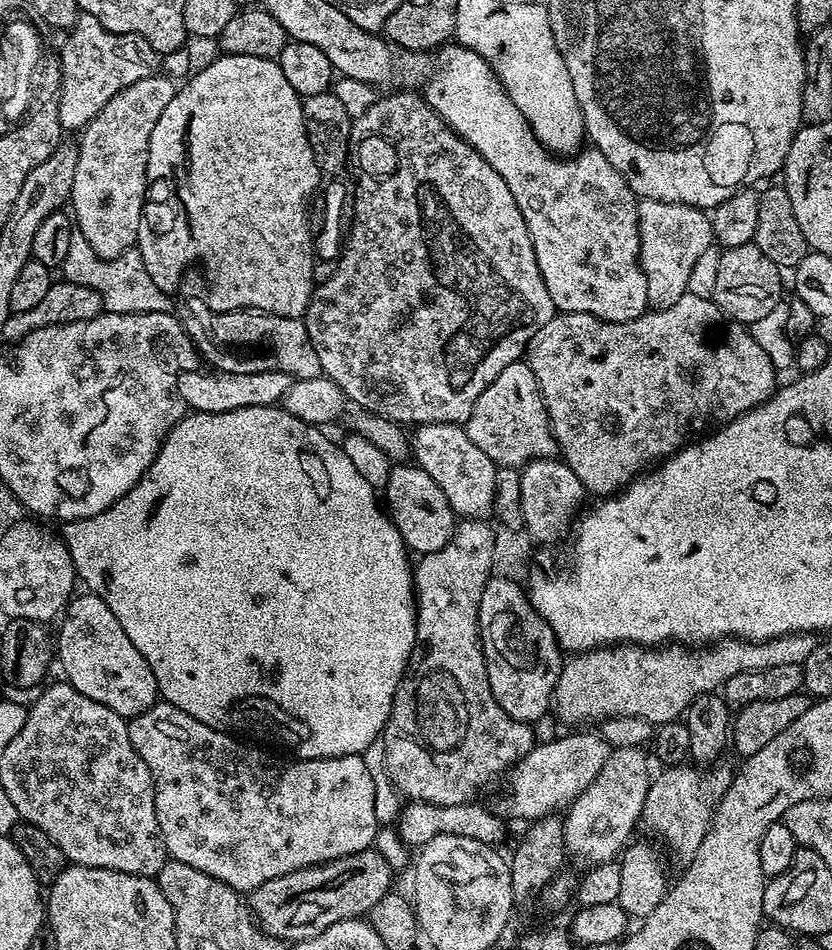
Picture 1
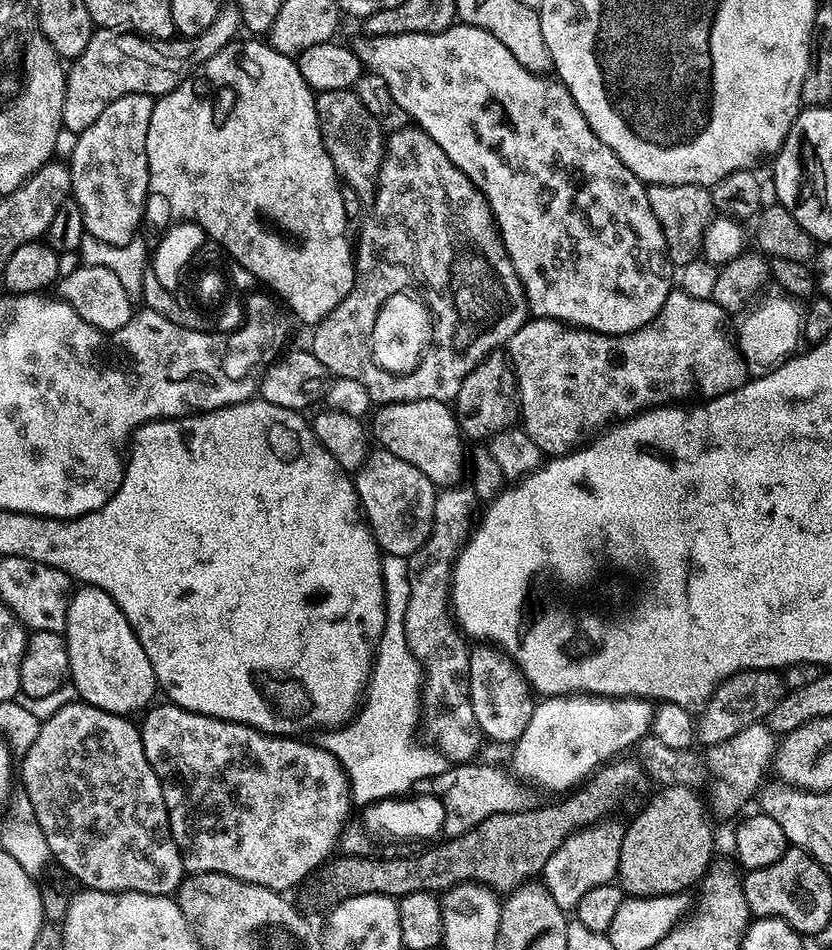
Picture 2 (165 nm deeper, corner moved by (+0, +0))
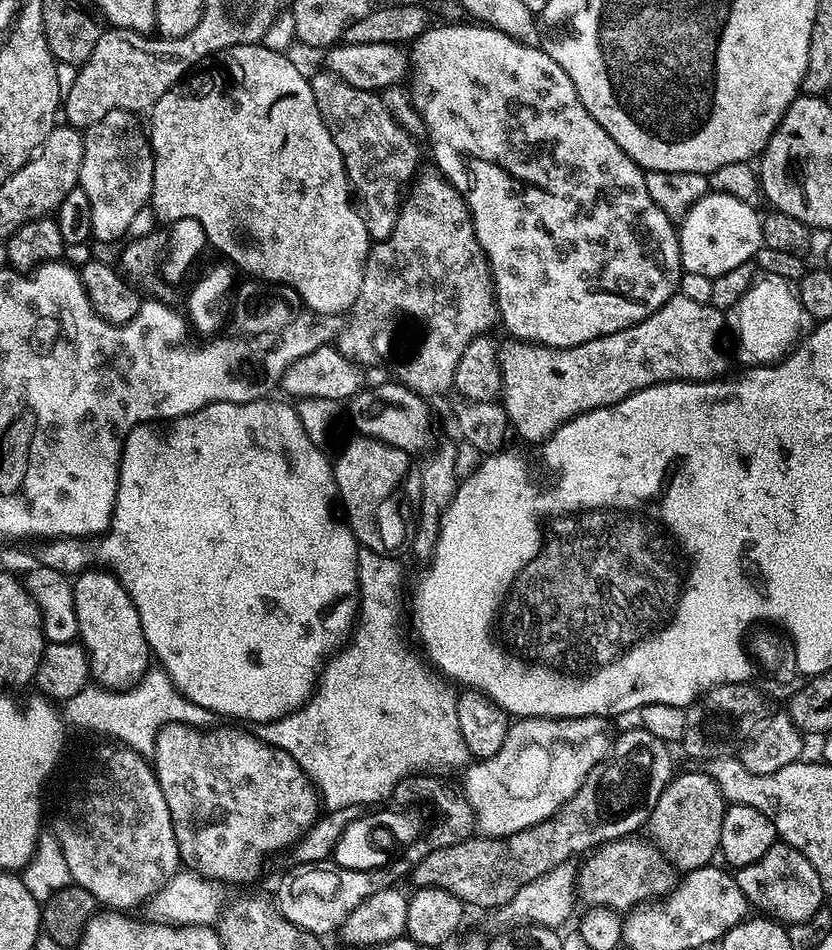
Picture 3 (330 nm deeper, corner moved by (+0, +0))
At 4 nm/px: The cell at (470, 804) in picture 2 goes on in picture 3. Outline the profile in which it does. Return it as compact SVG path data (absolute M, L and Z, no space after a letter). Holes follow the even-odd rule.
M409 774L404 776L395 784L395 788L389 796L389 803L400 810L409 809L410 805L417 802L423 792L435 792L434 800L438 808L440 817L436 824L427 833L420 834L418 837L413 839L411 843L405 845L402 850L404 857L401 856L391 859L389 864L383 865L382 867L376 867L378 872L392 872L392 880L388 880L388 889L393 889L398 883L406 880L411 875L412 866L415 866L418 862L422 862L422 859L426 858L427 854L432 854L434 850L443 848L444 846L456 845L459 841L469 839L470 830L474 828L474 817L472 814L472 808L468 804L468 801L463 795L456 791L454 792L450 788L444 788L441 784L426 776L426 774Z

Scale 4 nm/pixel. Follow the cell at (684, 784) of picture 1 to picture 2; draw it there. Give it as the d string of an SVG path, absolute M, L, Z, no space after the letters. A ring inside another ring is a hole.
M761 722L746 726L746 730L738 730L734 738L726 738L726 742L718 742L707 749L706 776L712 781L708 784L706 800L712 816L714 814L724 820L730 819L746 800L752 795L755 797L761 791L765 783L764 771L767 768L769 771L770 763L776 754L777 743L777 733L771 732L767 723Z

